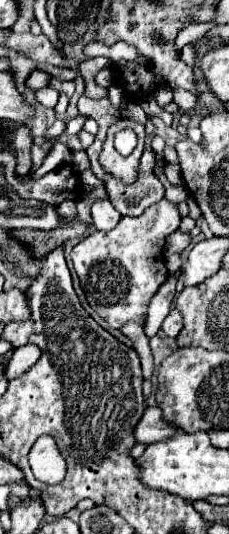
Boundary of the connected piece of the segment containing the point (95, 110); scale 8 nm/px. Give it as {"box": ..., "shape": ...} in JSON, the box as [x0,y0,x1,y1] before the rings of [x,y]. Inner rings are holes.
{"box":[77,96,121,174],"shape":[[[81,96],[77,108],[79,108],[81,114],[87,114],[89,118],[93,118],[93,120],[98,123],[99,129],[97,136],[95,136],[95,142],[93,142],[85,152],[87,152],[89,162],[91,162],[91,172],[93,172],[93,174],[103,172],[103,168],[101,168],[99,162],[97,162],[97,158],[99,158],[99,152],[101,152],[101,146],[103,146],[103,140],[105,140],[105,136],[107,136],[109,126],[113,126],[115,122],[121,120],[121,112],[111,106],[108,97],[100,100],[91,100],[91,98],[87,98],[87,96]]]}

